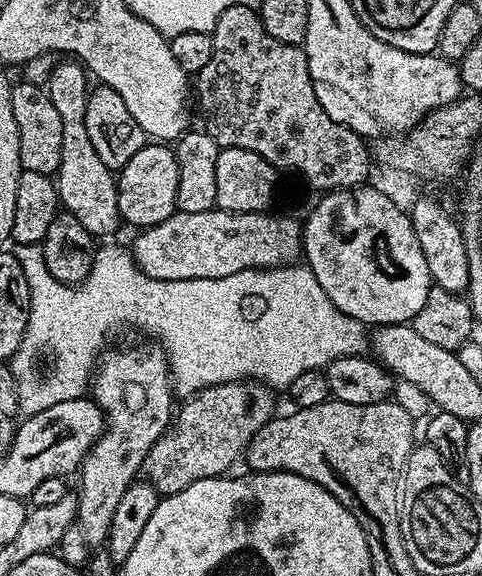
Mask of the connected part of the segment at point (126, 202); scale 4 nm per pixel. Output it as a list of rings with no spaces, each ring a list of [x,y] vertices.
[[[148,143],[117,174],[119,215],[126,225],[138,225],[139,230],[164,223],[178,207],[176,191],[180,183],[180,171],[173,148],[166,143]]]

